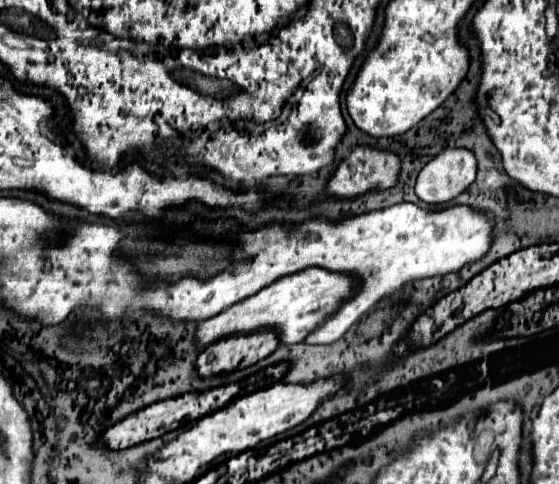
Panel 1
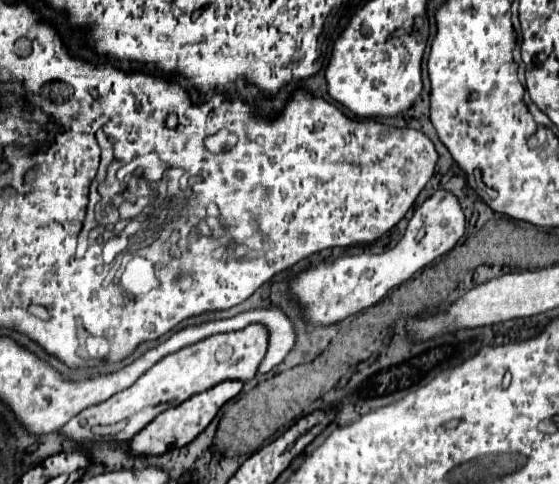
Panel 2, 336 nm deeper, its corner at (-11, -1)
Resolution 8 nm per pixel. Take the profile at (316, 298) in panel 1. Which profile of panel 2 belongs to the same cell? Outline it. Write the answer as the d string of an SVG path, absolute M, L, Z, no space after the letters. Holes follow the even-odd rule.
M249 325L243 331L235 333L221 333L207 337L195 345L189 345L177 353L171 353L163 357L157 365L153 365L143 377L135 381L129 389L113 395L101 405L89 407L75 415L63 429L61 435L71 441L85 441L91 439L93 427L97 425L117 425L123 423L123 429L115 435L117 443L133 439L151 419L155 419L159 413L163 413L169 407L181 405L189 397L203 393L217 383L223 381L249 381L255 377L255 371L265 357L267 351L267 331L261 325Z

